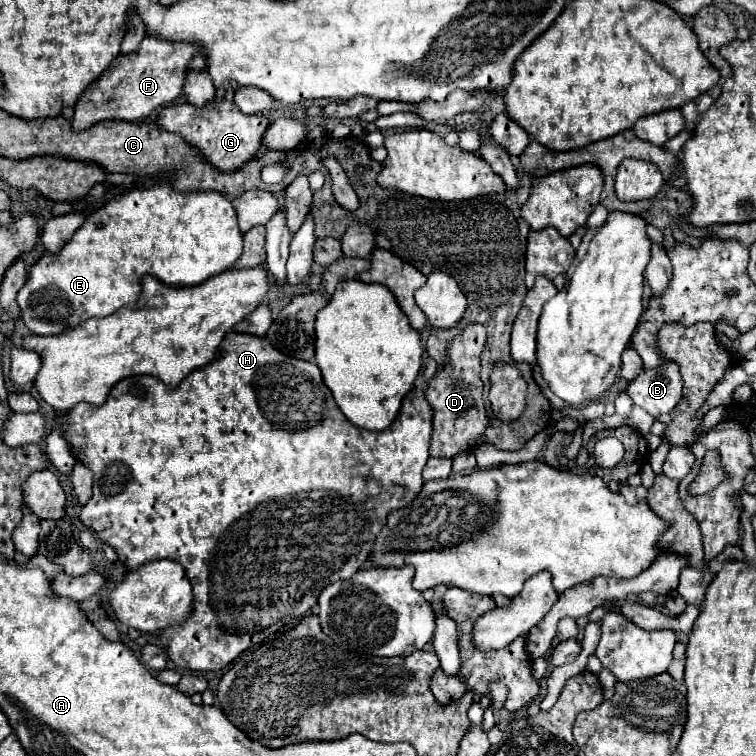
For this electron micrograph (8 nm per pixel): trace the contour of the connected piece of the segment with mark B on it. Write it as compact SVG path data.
M667 363L639 373L639 377L629 383L627 395L637 407L645 409L657 419L659 415L669 413L677 405L683 395L681 387L683 383L677 363Z

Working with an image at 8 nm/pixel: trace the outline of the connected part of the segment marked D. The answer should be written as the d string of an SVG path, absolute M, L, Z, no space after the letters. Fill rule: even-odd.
M469 325L463 333L459 333L449 347L447 363L439 369L435 379L429 383L425 391L425 399L433 407L433 433L429 453L431 457L453 457L461 451L471 451L485 427L489 425L485 417L485 407L481 401L483 383L481 383L481 351L485 345L485 327Z

